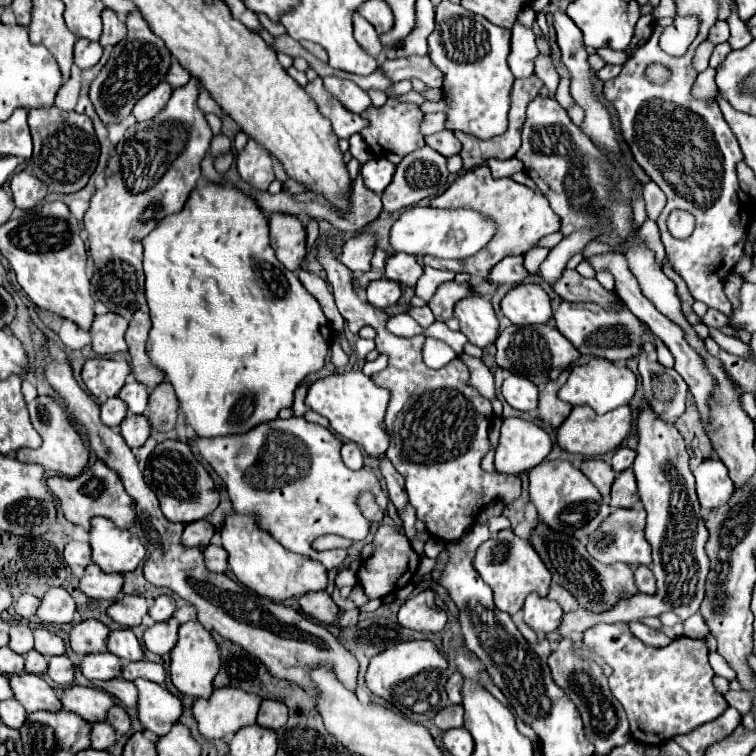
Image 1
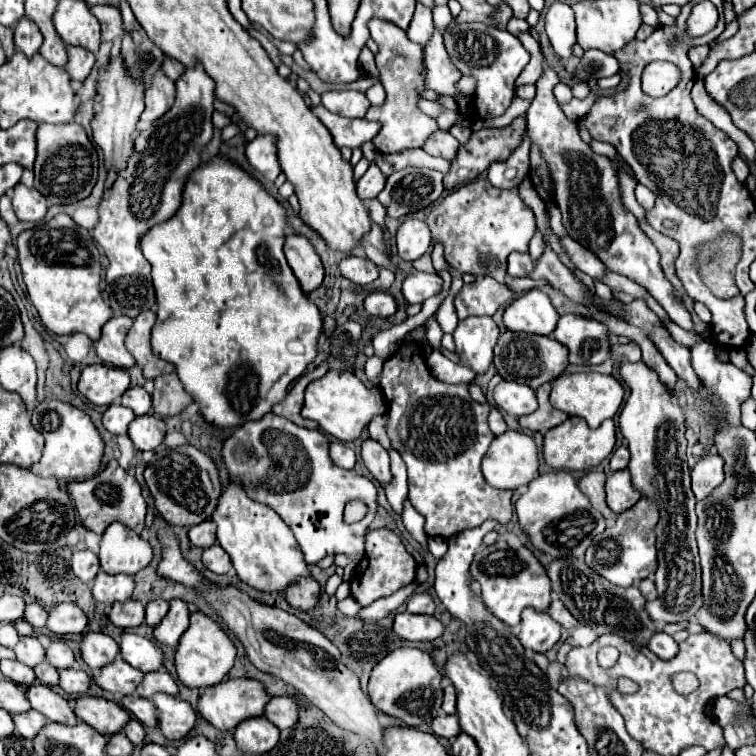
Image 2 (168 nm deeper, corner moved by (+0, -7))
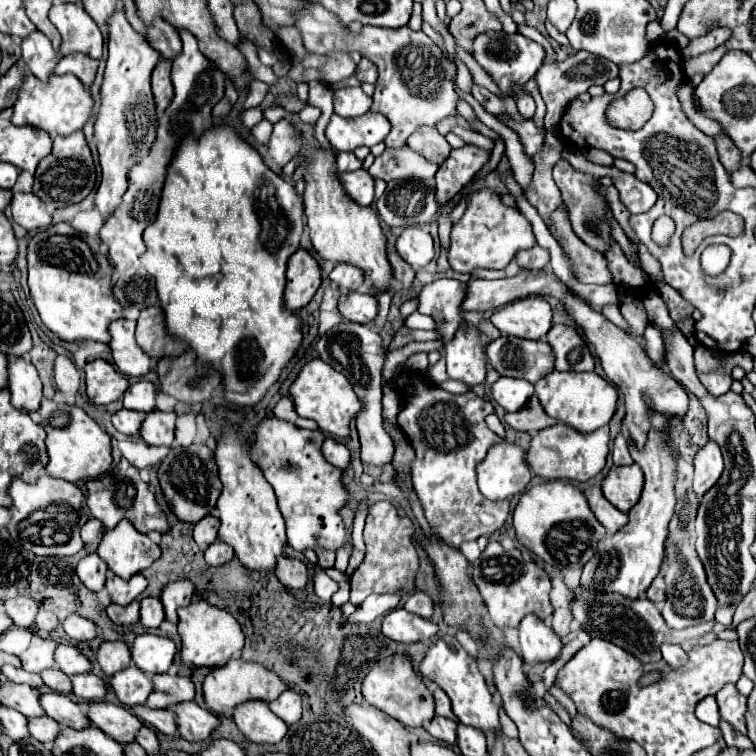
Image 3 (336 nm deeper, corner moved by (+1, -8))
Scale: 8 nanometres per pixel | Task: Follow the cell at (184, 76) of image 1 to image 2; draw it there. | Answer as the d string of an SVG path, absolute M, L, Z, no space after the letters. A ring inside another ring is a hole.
M164 57L164 63L162 63L162 71L172 79L176 81L180 77L180 73L184 73L184 65L180 61L176 61L174 57Z

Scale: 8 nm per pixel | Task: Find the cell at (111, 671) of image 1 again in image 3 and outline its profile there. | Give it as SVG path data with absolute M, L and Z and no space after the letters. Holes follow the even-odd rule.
M129 666L109 678L109 686L121 700L121 704L135 706L145 704L147 696L151 694L151 676L141 672L137 666Z

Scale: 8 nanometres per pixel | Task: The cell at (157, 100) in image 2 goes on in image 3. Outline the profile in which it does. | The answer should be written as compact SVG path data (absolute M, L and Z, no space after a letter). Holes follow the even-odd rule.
M159 60L151 74L151 90L153 90L153 98L155 98L155 108L159 114L169 106L169 102L173 98L173 86L169 80L169 72L171 72L171 62Z

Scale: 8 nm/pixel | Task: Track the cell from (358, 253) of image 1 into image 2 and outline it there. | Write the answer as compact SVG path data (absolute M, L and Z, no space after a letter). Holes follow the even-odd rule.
M348 255L340 261L340 273L356 285L370 285L378 279L378 267L366 257L356 255Z

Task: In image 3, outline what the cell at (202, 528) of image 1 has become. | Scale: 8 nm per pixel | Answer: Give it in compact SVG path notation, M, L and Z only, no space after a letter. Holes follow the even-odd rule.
M205 516L199 524L195 524L193 538L199 546L209 546L217 540L217 530L219 530L219 518L215 516Z

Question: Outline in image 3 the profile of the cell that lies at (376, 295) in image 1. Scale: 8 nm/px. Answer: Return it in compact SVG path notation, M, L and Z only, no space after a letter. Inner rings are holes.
M349 292L347 296L339 298L339 312L345 320L367 324L375 320L379 310L379 302L375 296L367 292Z

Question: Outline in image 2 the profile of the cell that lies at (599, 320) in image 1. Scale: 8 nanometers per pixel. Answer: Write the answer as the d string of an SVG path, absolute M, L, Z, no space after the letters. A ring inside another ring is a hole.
M564 315L558 319L552 337L568 347L570 365L600 365L608 359L612 337L608 327L596 319Z

